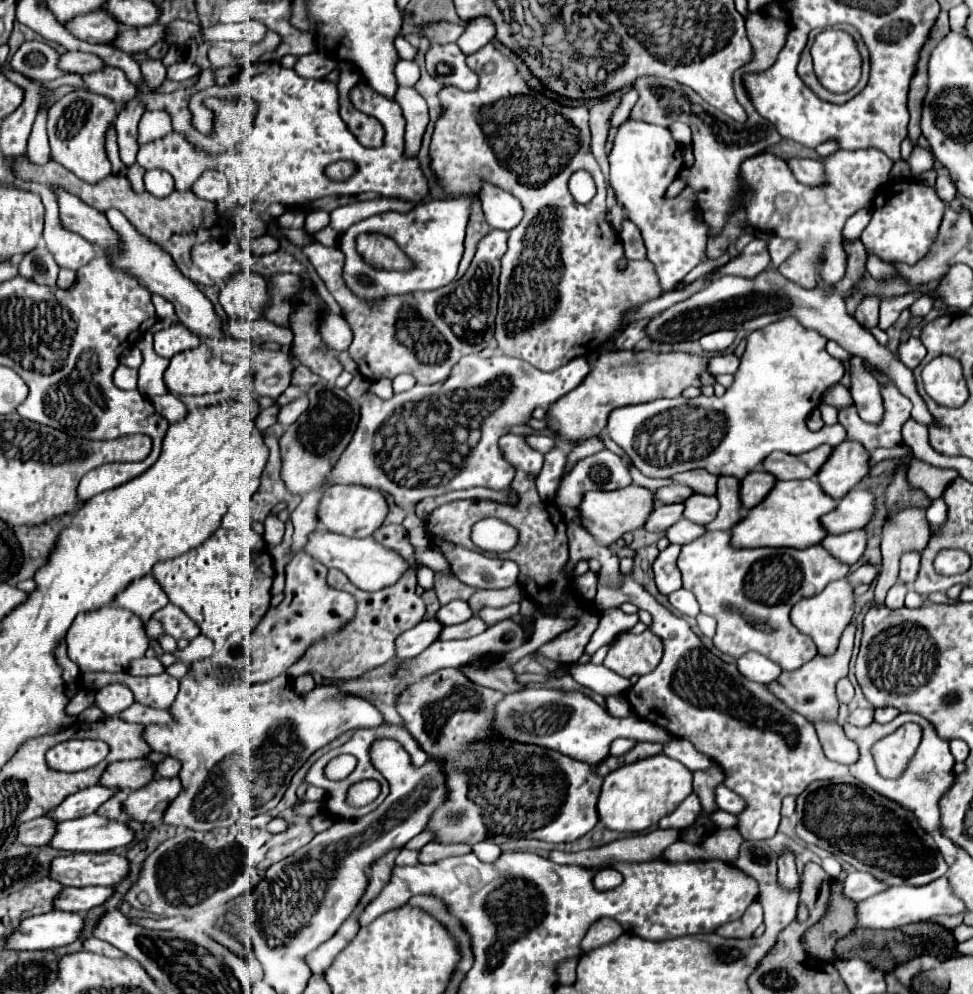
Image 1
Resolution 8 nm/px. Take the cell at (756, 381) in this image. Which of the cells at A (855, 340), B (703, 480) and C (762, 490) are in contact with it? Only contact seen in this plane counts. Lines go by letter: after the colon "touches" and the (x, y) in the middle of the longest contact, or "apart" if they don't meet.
A: touches (798, 320)
B: touches (697, 468)
C: touches (749, 472)

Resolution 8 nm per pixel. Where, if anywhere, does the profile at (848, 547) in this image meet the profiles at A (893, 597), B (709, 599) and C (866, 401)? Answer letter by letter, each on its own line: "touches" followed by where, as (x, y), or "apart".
A: apart
B: touches (834, 556)
C: apart

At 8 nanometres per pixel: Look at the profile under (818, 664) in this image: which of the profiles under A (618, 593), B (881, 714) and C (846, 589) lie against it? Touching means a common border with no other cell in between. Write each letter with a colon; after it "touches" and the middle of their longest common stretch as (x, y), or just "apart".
A: touches (788, 705)
B: apart
C: touches (838, 643)

